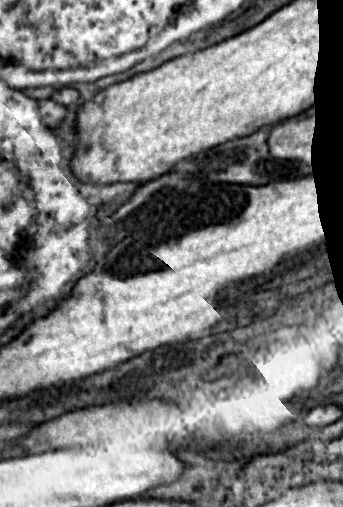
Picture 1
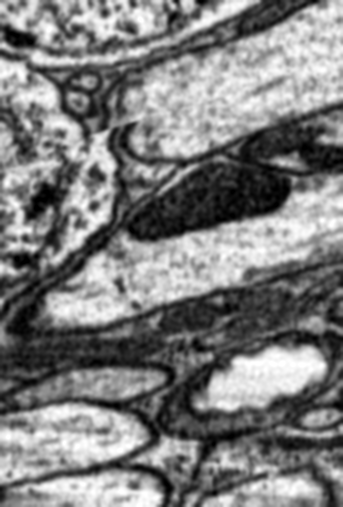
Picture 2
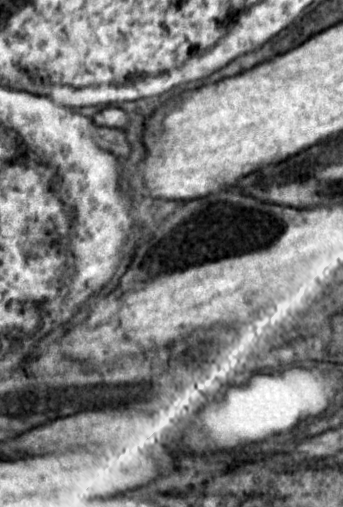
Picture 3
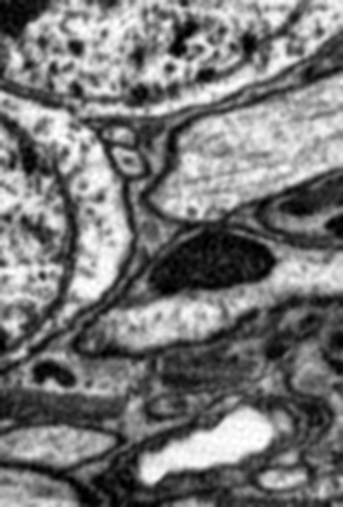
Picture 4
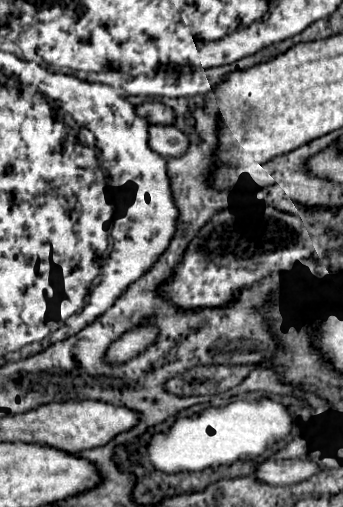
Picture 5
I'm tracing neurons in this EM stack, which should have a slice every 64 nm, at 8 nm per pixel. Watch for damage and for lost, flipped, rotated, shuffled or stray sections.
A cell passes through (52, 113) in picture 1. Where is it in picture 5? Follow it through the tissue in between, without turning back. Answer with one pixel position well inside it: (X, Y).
(168, 141)

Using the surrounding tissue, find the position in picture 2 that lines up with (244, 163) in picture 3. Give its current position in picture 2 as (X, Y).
(248, 127)

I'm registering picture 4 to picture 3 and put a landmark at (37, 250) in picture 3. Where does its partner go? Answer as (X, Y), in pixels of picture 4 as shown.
(28, 256)

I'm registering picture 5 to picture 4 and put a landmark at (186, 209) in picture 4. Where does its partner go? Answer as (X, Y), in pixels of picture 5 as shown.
(219, 183)

